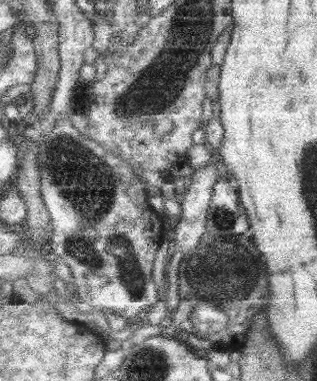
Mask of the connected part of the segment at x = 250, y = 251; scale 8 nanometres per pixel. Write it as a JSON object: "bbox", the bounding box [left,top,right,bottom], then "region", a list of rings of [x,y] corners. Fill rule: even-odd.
{"bbox":[172,229,271,355],"region":[[[254,229],[236,236],[218,237],[212,233],[206,233],[204,239],[192,253],[178,253],[180,263],[180,281],[182,281],[182,295],[180,304],[172,313],[174,325],[196,336],[208,339],[216,343],[217,349],[235,351],[239,355],[249,336],[249,331],[254,319],[264,313],[271,300],[271,285],[269,284],[269,267],[258,247],[252,241]],[[202,301],[214,301],[218,307],[228,312],[230,323],[224,331],[213,334],[202,334],[192,323],[190,317],[194,308],[202,304]]]}

